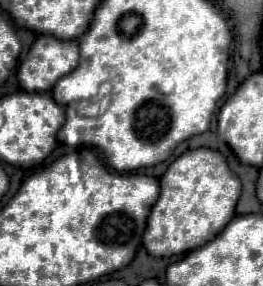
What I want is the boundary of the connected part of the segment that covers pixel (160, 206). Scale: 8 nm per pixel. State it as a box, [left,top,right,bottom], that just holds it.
[143,148,241,256]

